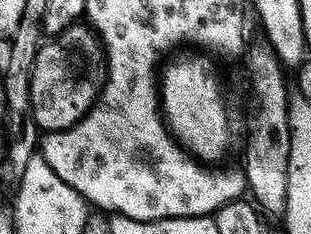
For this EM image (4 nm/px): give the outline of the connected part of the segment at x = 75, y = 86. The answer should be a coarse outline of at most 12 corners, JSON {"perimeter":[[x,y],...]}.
{"perimeter":[[88,23],[46,39],[31,70],[42,133],[101,95],[105,50]]}

